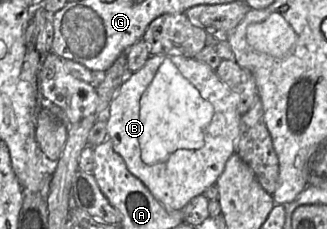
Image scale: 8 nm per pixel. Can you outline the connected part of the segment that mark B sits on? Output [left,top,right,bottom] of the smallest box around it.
[107,55,241,211]

